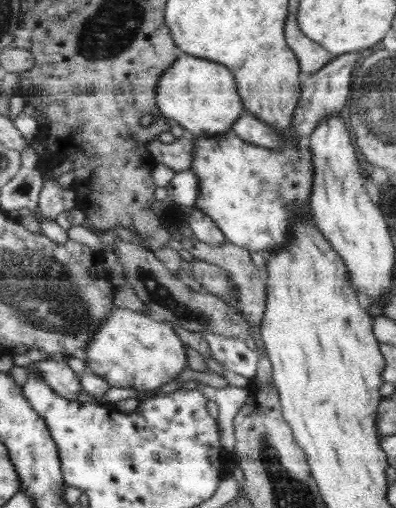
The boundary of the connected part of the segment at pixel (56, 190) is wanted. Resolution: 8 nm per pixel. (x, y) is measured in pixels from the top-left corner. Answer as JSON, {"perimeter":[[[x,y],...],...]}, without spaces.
{"perimeter":[[[51,172],[42,173],[44,185],[39,194],[38,207],[43,217],[53,221],[59,213],[72,209],[76,202],[75,192],[60,187],[56,179],[49,177],[50,174]]]}

